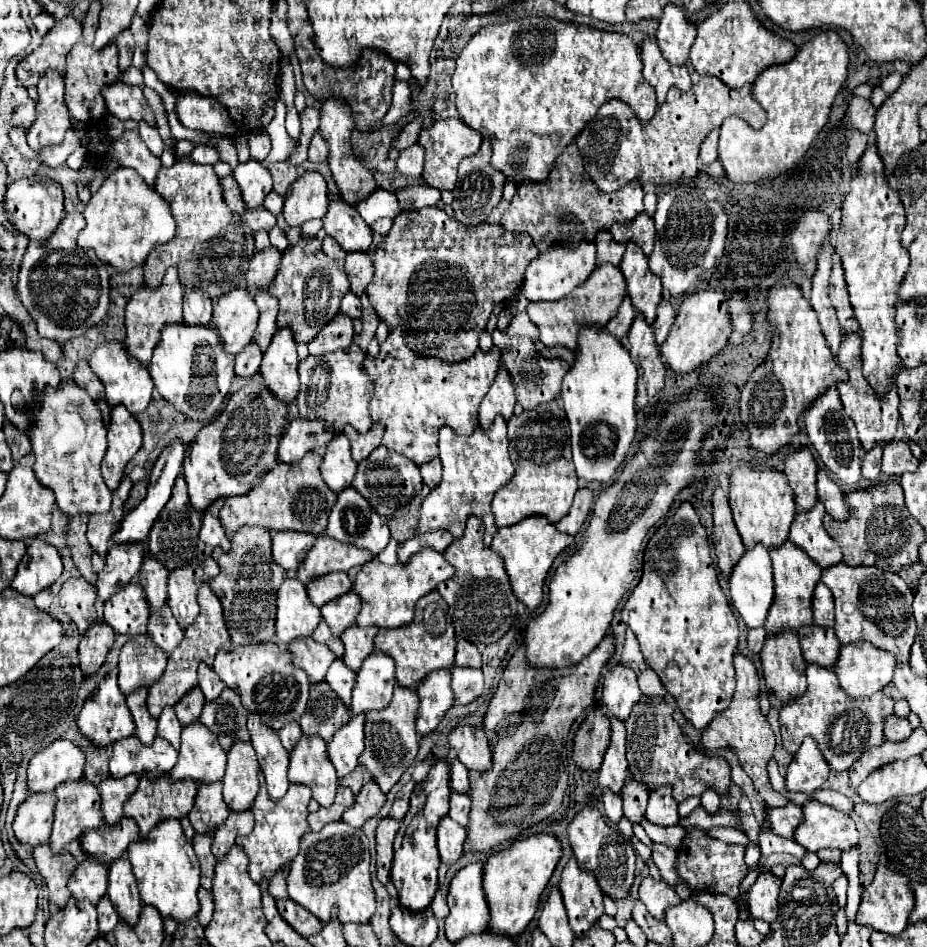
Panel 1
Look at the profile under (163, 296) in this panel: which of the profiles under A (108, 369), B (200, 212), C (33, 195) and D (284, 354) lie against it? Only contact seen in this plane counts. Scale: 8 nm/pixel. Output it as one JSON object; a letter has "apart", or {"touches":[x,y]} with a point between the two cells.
{"A":{"touches":[134,357]},"B":{"touches":[163,278]},"C":"apart","D":"apart"}

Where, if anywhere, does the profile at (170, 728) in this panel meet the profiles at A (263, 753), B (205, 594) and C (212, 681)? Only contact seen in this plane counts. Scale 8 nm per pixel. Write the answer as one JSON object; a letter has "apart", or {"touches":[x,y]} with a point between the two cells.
{"A":"apart","B":{"touches":[163,708]},"C":"apart"}

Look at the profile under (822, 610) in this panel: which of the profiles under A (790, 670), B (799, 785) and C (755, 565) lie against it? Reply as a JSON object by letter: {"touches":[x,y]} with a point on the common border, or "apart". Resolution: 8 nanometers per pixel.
{"A":"apart","B":"apart","C":"apart"}

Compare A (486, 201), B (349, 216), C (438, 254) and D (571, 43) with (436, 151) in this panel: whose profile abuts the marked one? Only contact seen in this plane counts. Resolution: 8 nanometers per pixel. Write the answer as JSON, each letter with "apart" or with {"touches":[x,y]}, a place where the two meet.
{"A":{"touches":[464,159]},"B":"apart","C":"apart","D":{"touches":[470,126]}}

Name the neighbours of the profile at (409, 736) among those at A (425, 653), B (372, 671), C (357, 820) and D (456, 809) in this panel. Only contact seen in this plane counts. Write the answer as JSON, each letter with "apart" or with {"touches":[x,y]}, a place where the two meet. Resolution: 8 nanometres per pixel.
{"A":{"touches":[405,686]},"B":{"touches":[387,704]},"C":{"touches":[379,786]},"D":"apart"}

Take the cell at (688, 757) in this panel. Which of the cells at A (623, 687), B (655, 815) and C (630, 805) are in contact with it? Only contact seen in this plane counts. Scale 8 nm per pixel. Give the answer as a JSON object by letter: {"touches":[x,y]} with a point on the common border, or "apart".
{"A":{"touches":[632,708]},"B":{"touches":[670,790]},"C":{"touches":[641,782]}}

